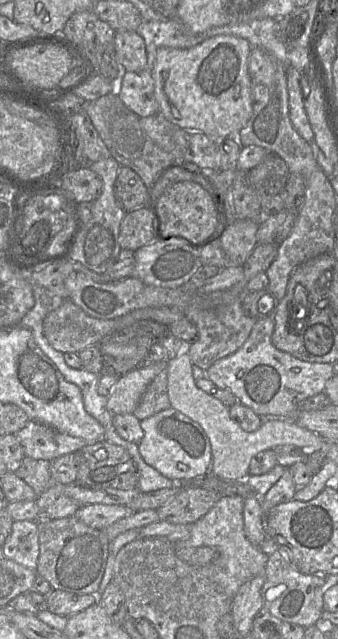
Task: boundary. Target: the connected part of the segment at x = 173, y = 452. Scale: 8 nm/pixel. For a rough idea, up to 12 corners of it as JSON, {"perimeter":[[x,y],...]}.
{"perimeter":[[169,408],[140,421],[138,451],[172,481],[211,472],[201,426]]}

